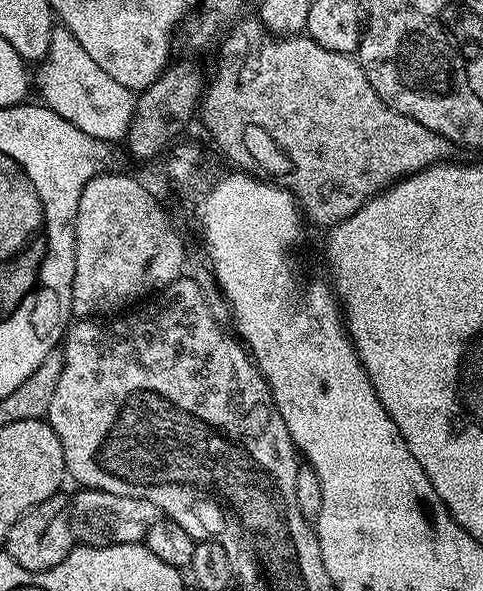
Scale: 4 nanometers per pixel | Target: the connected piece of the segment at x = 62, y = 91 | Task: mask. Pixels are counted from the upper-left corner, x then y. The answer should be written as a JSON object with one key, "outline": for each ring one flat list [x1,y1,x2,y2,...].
{"outline":[[56,27,48,43,46,57,37,66,38,89,42,92,41,100,56,115,68,119,72,127,80,127,84,135,101,143,103,141,121,142,134,118,135,94,125,89,112,75,107,75,96,64,88,51,76,43,72,31]]}

